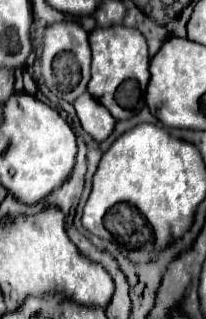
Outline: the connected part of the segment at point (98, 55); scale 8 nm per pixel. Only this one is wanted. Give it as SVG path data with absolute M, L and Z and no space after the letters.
M111 26L111 28L95 28L89 34L93 64L91 64L91 82L89 94L105 104L105 100L113 100L113 94L119 84L125 80L135 80L139 88L145 88L149 82L149 52L147 42L139 30L127 26Z

